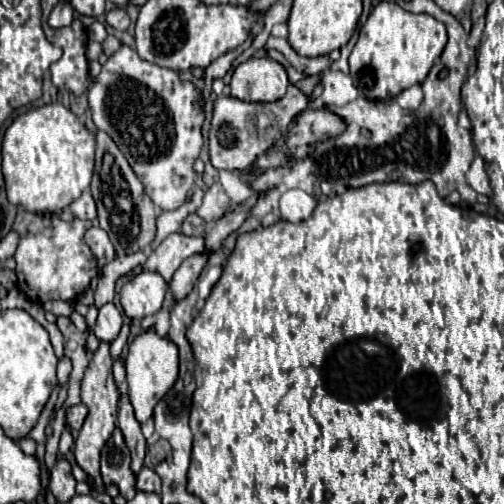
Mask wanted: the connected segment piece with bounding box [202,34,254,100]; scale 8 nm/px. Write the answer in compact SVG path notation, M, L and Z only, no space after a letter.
M254 34L242 44L242 46L238 46L236 50L232 50L232 52L228 52L228 54L224 54L222 58L218 58L216 62L212 62L208 68L206 68L206 86L202 88L202 100L208 100L208 96L210 96L210 90L212 90L212 80L214 78L222 78L226 72L228 72L228 68L232 66L232 60L244 50L244 48L248 48L250 44L252 44L252 38L254 38Z

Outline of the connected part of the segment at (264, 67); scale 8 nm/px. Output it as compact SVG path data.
M250 58L234 68L230 90L244 102L276 102L286 94L288 74L272 58Z

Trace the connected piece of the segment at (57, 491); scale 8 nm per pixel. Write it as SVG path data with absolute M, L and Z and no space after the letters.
M60 458L52 472L50 472L50 492L56 496L56 500L60 502L68 502L76 492L76 480L72 476L72 468L70 468L70 462Z

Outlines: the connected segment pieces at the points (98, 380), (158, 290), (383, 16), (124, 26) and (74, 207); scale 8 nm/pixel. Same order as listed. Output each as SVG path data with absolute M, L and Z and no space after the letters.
M100 340L98 350L92 354L90 364L84 372L82 378L82 404L88 406L88 416L84 420L84 426L80 428L80 434L76 438L76 446L74 446L74 454L76 454L76 462L80 464L80 468L94 476L96 484L100 490L104 490L102 478L100 478L100 450L106 444L106 440L110 438L112 430L116 428L116 418L118 418L118 388L112 376L112 356L110 356L110 344Z
M144 270L120 288L120 304L128 318L144 318L160 310L166 290L168 282L160 274Z
M380 2L358 32L358 42L354 44L352 54L350 54L350 78L352 78L354 86L358 88L358 94L364 98L370 98L370 100L394 98L402 90L406 90L426 78L434 60L442 54L446 40L448 40L446 26L442 22L438 22L436 18L432 18L428 14L406 12L396 2Z
M114 8L112 12L106 14L106 20L116 30L128 30L128 26L130 26L130 16L126 14L124 8Z
M86 190L78 200L74 200L70 204L70 210L80 220L94 220L96 218L96 202L94 202L90 190Z

